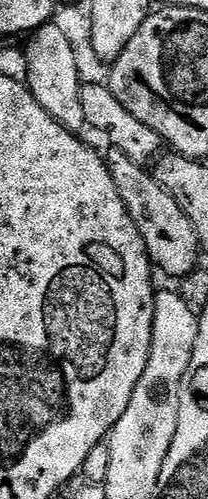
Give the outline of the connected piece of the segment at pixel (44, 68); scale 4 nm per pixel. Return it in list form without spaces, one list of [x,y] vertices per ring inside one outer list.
[[[53,21],[36,30],[33,40],[35,41],[25,49],[29,71],[26,88],[32,100],[36,101],[40,109],[44,109],[47,116],[53,118],[56,124],[61,125],[64,132],[79,135],[79,132],[86,130],[86,121],[80,97],[82,83],[73,48],[68,38]]]

